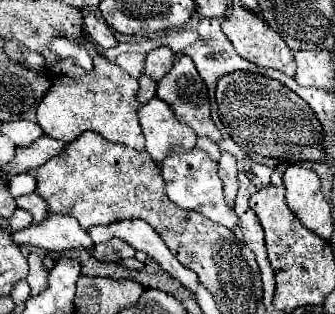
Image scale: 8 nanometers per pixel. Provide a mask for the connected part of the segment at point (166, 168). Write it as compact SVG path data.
M174 148L174 152L162 162L162 176L166 180L166 194L174 204L186 210L194 210L204 214L206 218L228 226L232 232L238 232L238 216L232 208L228 208L224 194L222 194L222 180L218 178L218 164L208 158L206 152L192 148L188 152L180 152L180 148Z

